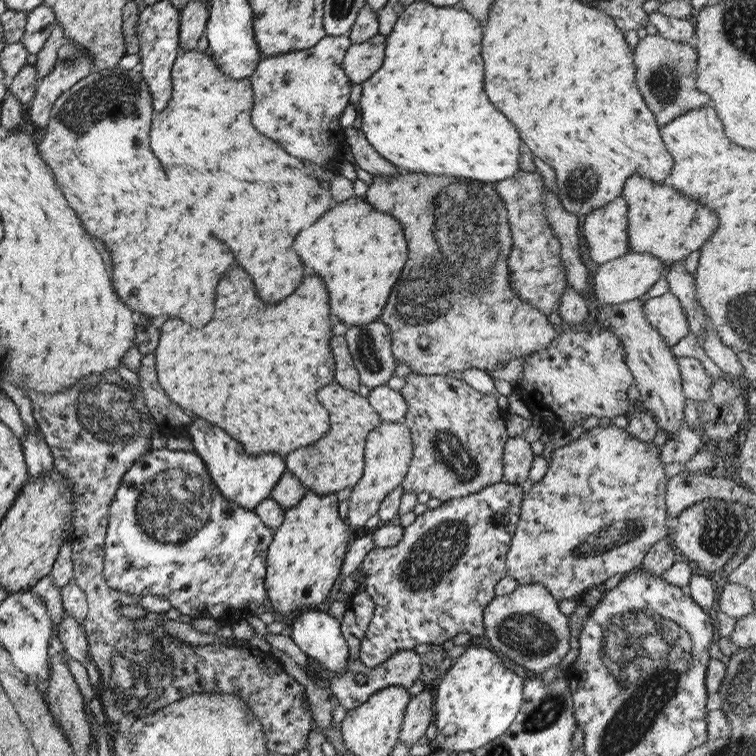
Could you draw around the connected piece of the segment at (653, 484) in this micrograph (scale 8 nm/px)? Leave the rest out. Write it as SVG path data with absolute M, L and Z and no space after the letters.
M593 423L585 426L583 433L577 440L552 450L550 462L547 463L547 470L539 482L531 485L527 498L520 503L520 511L515 530L505 553L505 566L507 575L516 580L519 585L540 584L553 595L556 601L565 599L578 599L589 587L604 583L610 576L615 574L623 575L625 572L636 568L641 564L646 550L653 543L667 538L665 528L664 495L668 478L665 476L664 466L659 462L659 451L661 448L651 441L639 442L633 439L623 429L608 426L602 428Z

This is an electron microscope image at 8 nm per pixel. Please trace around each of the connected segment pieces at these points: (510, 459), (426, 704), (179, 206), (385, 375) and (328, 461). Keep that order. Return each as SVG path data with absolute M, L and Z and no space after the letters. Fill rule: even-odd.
M523 437L508 438L502 452L503 482L518 485L527 480L533 456Z
M425 687L406 704L397 742L411 746L432 723L433 692Z
M193 49L189 50L189 52L178 54L177 57L175 57L173 66L171 67L170 99L161 112L153 115L149 129L149 148L151 148L151 152L155 154L155 158L159 160L159 164L161 164L161 168L163 168L163 172L165 172L165 198L169 196L169 206L165 206L163 210L159 210L155 204L149 206L149 208L147 208L147 220L141 222L139 226L133 224L135 228L129 228L129 236L127 236L127 238L129 238L129 240L139 240L139 244L141 244L141 240L149 242L149 246L145 246L145 248L153 248L151 242L155 242L155 244L157 244L157 250L151 252L153 258L165 258L165 250L169 250L173 242L185 244L185 242L187 242L185 238L189 238L189 234L201 242L201 252L207 252L207 254L213 254L215 248L219 248L219 252L225 252L225 250L221 250L221 242L223 242L223 244L229 248L229 252L233 254L237 266L249 274L257 298L263 300L263 302L267 302L267 304L273 304L273 302L279 302L279 300L283 300L285 296L289 296L289 294L299 286L299 280L301 280L301 274L303 274L303 266L301 266L301 260L297 258L297 254L293 252L291 244L293 244L295 234L297 234L301 228L311 226L319 216L330 209L333 200L330 195L328 180L335 176L335 174L325 168L319 168L319 166L313 165L313 162L309 162L309 160L305 161L295 156L289 156L289 154L283 151L271 138L259 134L259 132L251 126L251 107L253 107L253 94L251 84L249 84L249 78L245 78L245 80L229 80L229 78L215 66L215 60L213 60L211 52L197 52L196 49ZM197 226L209 226L209 234L215 236L215 238L221 240L221 242L213 242L213 238L209 238L209 234L205 234L205 230L197 230Z
M376 319L369 324L351 326L342 335L346 340L352 364L356 369L359 385L368 389L383 385L392 376L393 368L397 364L390 354L392 332L389 332L389 328Z
M334 382L317 392L317 400L329 414L329 429L319 440L284 455L285 470L316 496L336 495L340 490L352 488L361 477L365 437L381 420L367 398L344 390Z

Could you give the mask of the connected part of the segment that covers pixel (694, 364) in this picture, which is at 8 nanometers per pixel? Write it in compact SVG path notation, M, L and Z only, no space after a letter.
M690 357L675 358L675 360L682 381L682 394L686 399L695 402L708 400L713 381L710 380L710 376L701 364Z

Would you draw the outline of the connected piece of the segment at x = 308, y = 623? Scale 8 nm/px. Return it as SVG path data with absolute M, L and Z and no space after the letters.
M309 609L295 616L289 634L299 650L331 672L331 677L343 674L347 664L348 646L339 623L328 612Z

